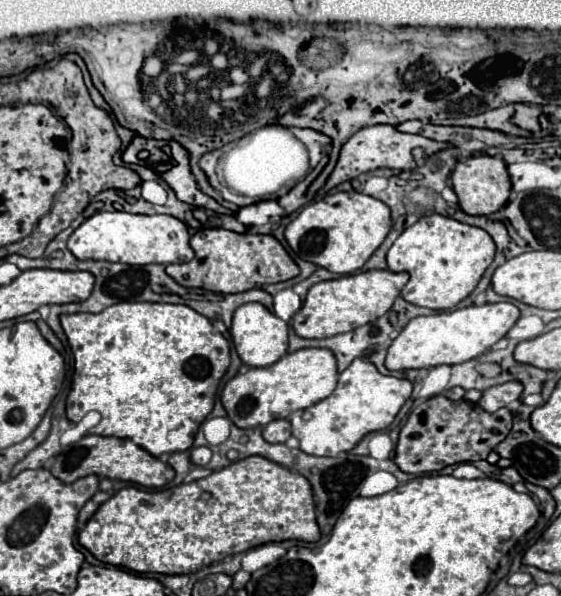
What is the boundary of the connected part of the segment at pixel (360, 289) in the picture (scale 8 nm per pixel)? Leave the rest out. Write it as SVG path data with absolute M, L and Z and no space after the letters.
M391 270L357 272L335 280L319 282L309 288L301 310L291 320L291 326L295 334L301 338L331 338L337 334L345 334L387 314L407 282L409 274L405 272L395 274Z

